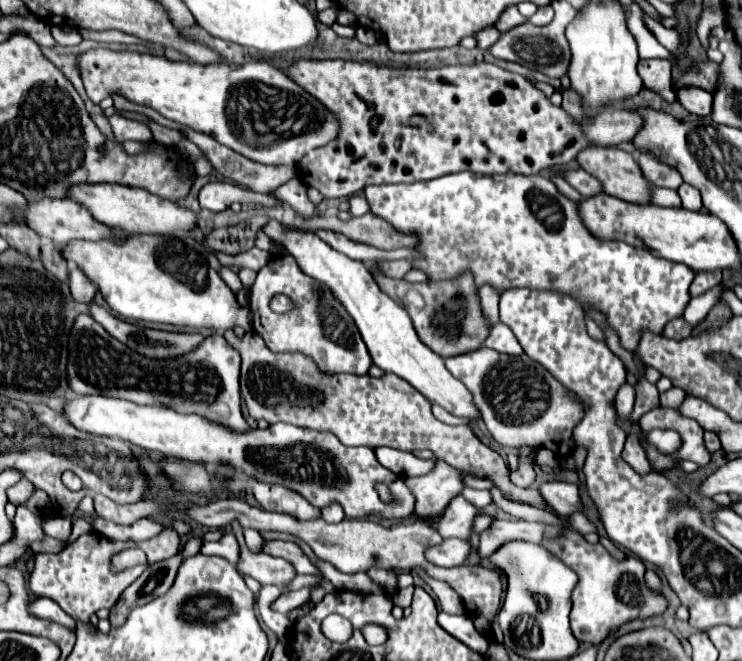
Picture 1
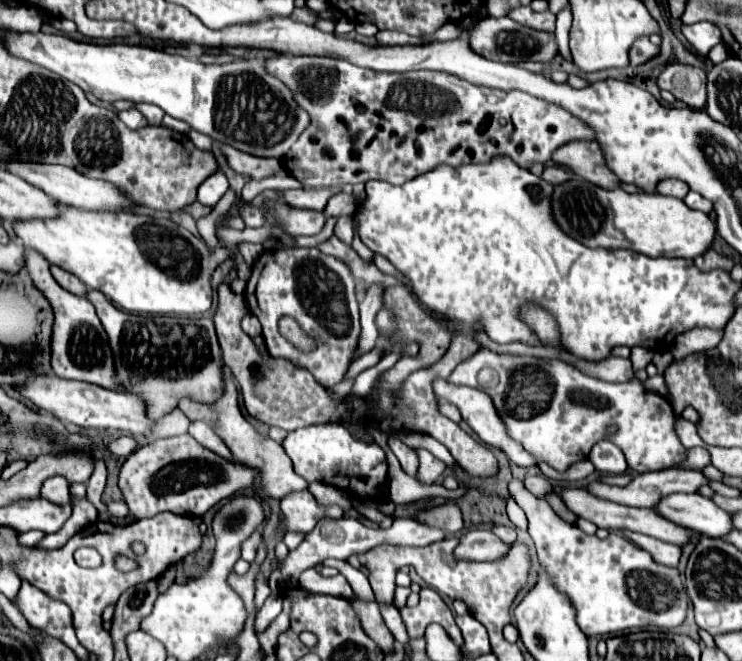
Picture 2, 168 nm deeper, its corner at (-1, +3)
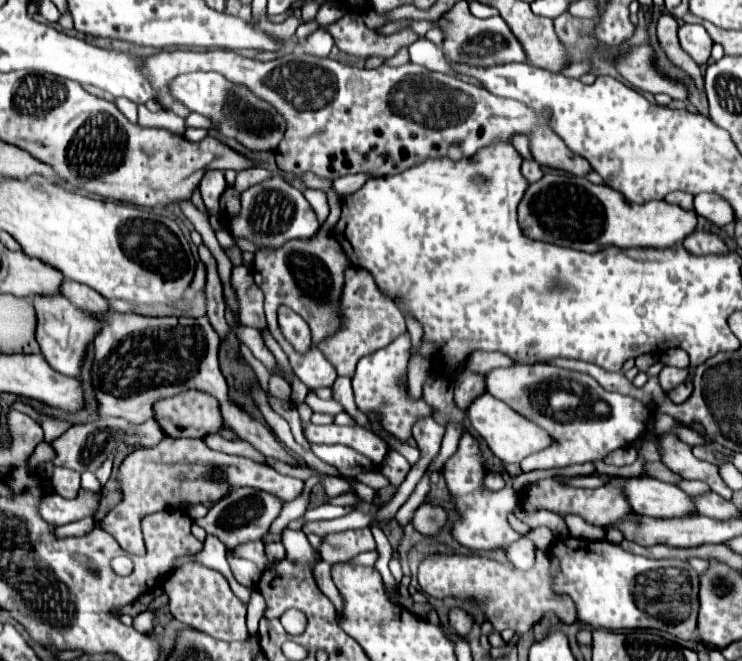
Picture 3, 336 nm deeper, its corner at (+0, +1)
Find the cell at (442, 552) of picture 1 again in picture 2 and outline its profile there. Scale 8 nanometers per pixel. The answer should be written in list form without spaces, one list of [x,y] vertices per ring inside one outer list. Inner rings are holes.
[[[475,529],[459,537],[459,545],[453,555],[461,561],[495,561],[509,551],[509,545],[499,541],[491,531]]]

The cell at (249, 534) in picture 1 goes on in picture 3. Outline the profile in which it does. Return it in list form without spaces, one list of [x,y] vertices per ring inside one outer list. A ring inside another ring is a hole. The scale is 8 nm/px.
[[[272,542],[265,545],[265,553],[269,563],[276,563],[286,555],[286,551],[281,542]]]

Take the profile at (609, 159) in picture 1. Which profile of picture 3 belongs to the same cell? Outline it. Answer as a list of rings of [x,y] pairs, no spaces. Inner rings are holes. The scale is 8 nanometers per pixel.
[[[534,127],[528,135],[530,141],[530,155],[542,167],[560,169],[572,175],[586,175],[590,169],[588,161],[564,147],[560,137],[554,135],[548,127]]]

